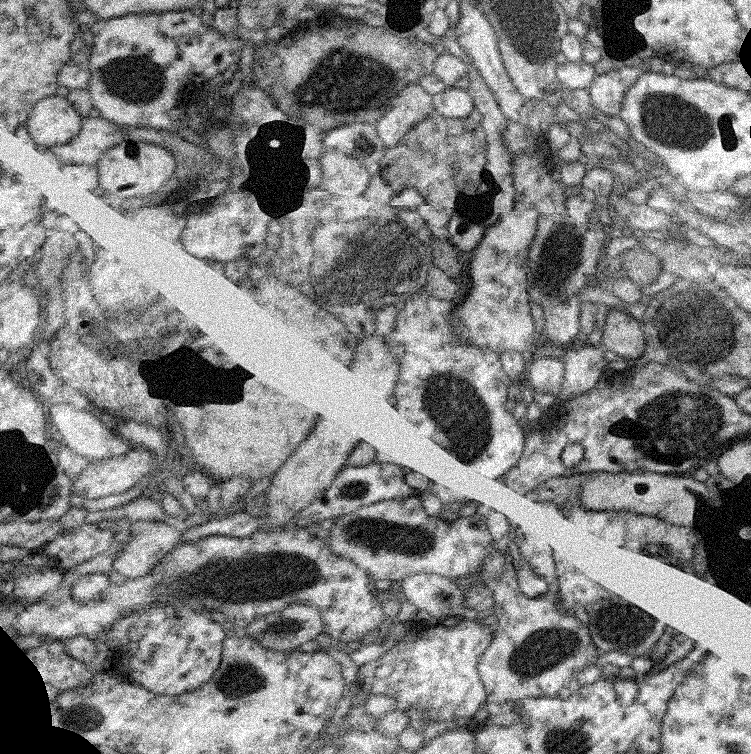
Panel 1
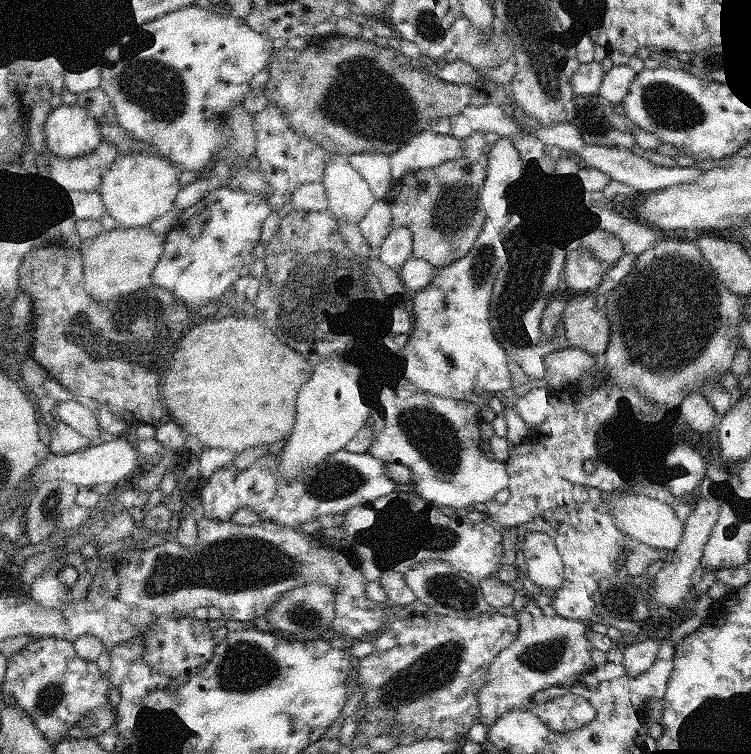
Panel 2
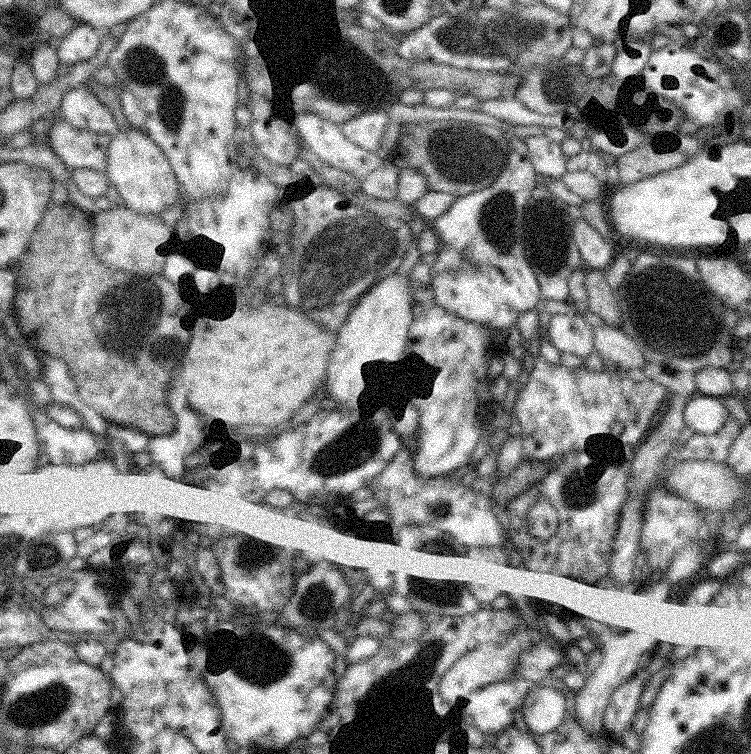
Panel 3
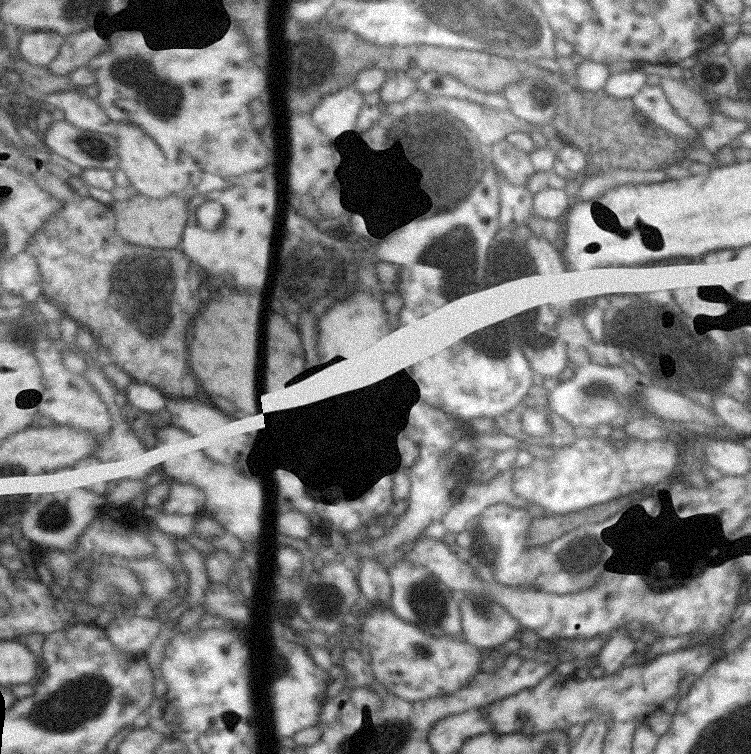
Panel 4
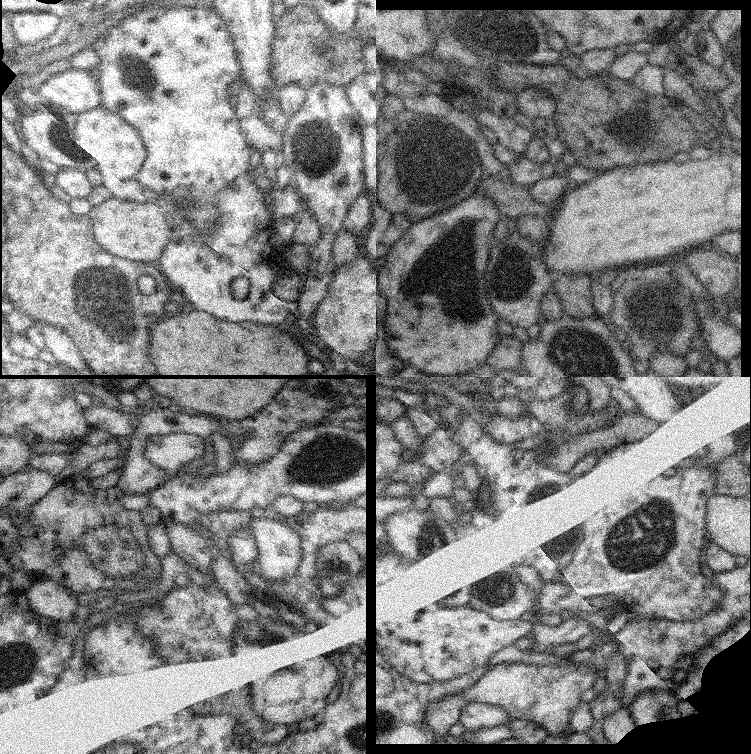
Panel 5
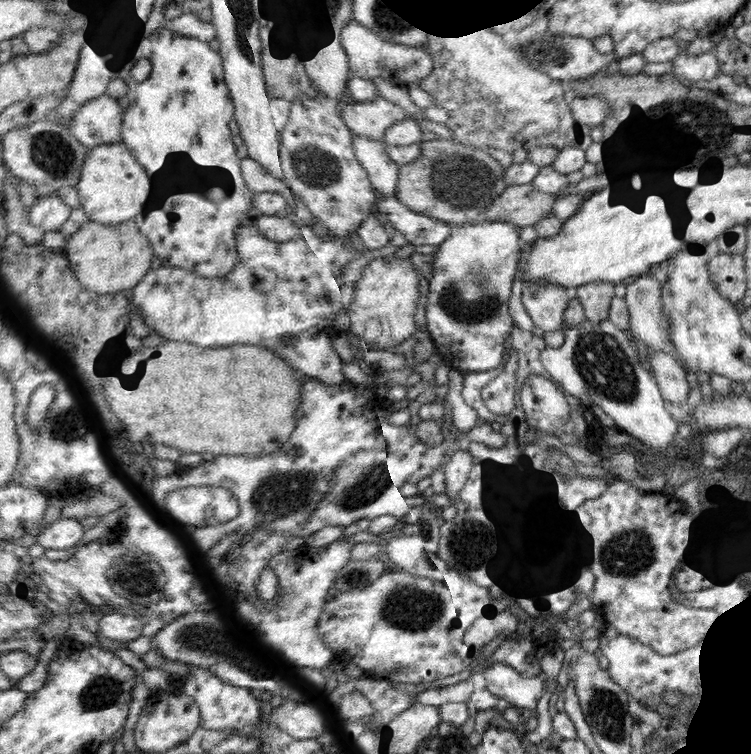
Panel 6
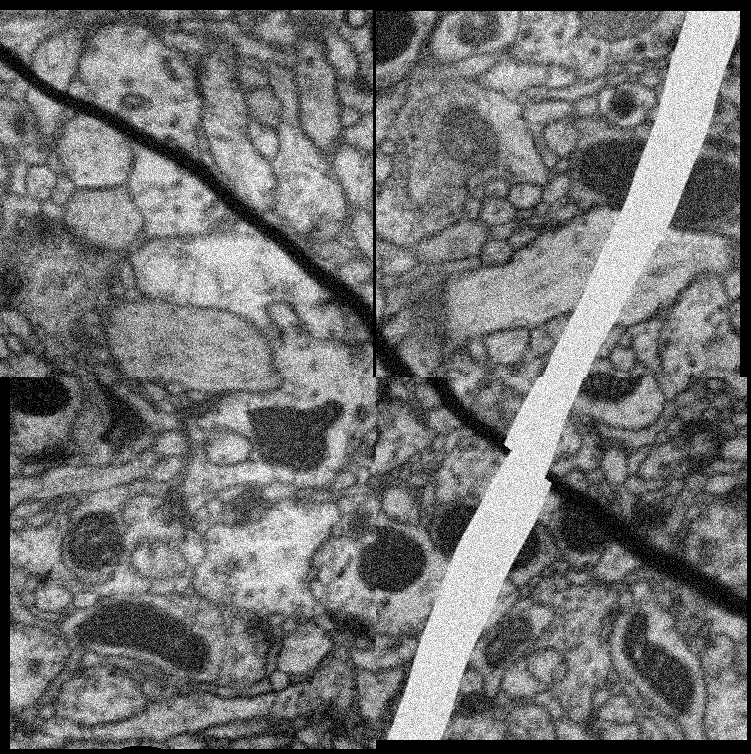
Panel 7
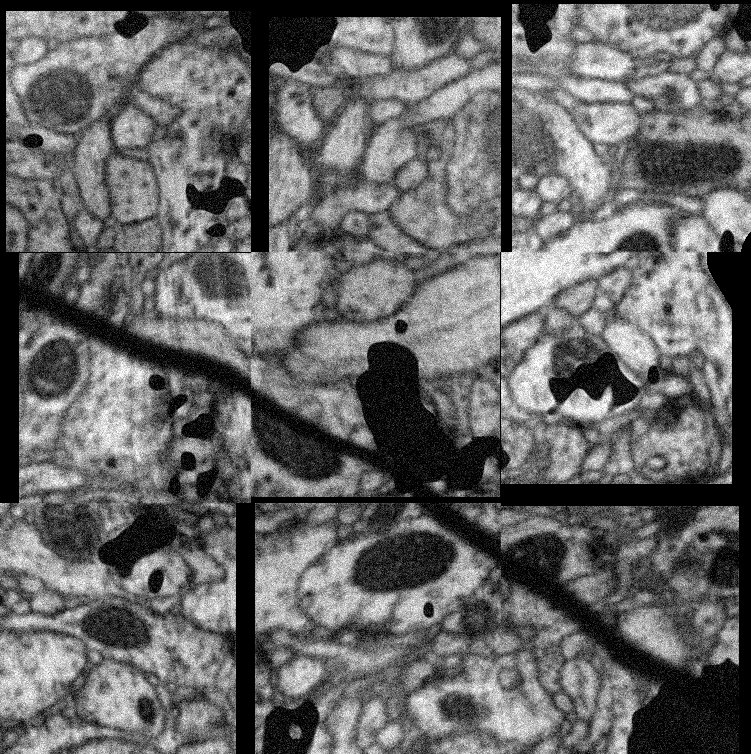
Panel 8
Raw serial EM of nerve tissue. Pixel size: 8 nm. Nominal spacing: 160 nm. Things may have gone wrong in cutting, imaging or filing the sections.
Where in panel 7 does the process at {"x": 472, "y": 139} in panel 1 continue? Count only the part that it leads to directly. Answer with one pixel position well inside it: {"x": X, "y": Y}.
{"x": 393, "y": 214}

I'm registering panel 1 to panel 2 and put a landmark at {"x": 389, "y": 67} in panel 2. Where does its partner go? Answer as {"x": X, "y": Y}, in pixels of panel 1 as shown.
{"x": 364, "y": 37}

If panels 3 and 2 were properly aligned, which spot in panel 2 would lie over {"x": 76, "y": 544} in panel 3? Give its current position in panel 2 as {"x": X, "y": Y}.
{"x": 78, "y": 509}

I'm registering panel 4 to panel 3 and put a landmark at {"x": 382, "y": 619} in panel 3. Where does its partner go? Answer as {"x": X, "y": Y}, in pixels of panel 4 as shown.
{"x": 379, "y": 649}

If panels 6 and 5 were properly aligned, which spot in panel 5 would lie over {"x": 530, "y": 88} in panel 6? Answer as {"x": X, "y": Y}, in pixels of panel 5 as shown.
{"x": 496, "y": 70}

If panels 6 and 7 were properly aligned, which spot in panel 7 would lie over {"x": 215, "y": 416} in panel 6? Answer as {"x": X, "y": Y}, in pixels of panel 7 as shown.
{"x": 215, "y": 373}

